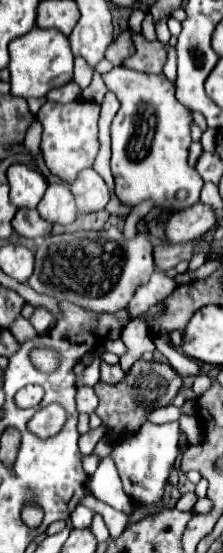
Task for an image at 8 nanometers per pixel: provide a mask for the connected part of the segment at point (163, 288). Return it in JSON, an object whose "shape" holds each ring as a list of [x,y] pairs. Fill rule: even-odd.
{"shape":[[[160,270],[154,272],[150,282],[146,282],[144,286],[140,286],[134,292],[134,296],[132,296],[130,304],[128,304],[128,312],[132,316],[140,316],[152,304],[162,302],[166,296],[170,296],[170,292],[174,292],[174,288],[176,288],[176,282],[172,278],[166,278],[164,274],[160,274]]]}

